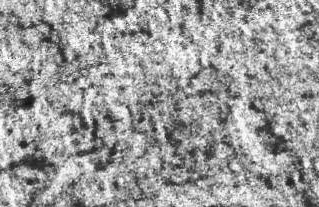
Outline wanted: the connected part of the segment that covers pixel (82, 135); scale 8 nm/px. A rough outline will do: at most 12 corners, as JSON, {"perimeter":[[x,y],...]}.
{"perimeter":[[84,126],[76,134],[78,148],[94,150],[94,130]]}

